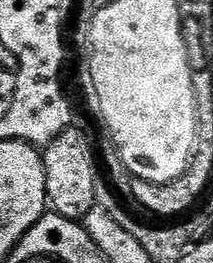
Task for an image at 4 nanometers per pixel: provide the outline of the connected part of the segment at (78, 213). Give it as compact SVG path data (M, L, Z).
M70 127L61 132L51 144L44 146L45 199L54 213L78 223L84 222L86 215L98 204L95 199L95 179L99 176L97 161L93 158L93 145L89 137L78 127Z

